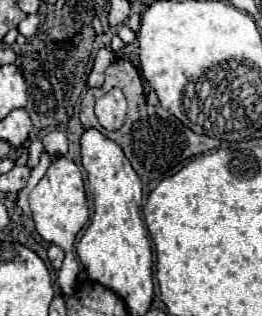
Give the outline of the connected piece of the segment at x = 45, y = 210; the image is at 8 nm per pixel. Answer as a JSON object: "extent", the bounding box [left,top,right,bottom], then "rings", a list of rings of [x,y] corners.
{"extent":[29,157,89,295],"rings":[[[59,157],[55,161],[51,161],[45,177],[37,183],[37,187],[31,191],[29,195],[29,203],[31,203],[31,211],[33,211],[33,221],[35,221],[35,229],[37,233],[51,245],[57,245],[65,251],[65,261],[63,267],[59,271],[59,287],[65,295],[73,293],[73,285],[77,281],[77,273],[79,273],[79,265],[75,261],[73,255],[73,243],[77,233],[83,229],[83,225],[89,219],[89,207],[87,207],[87,197],[85,197],[85,185],[83,185],[83,173],[79,171],[79,167],[65,159]]]}

